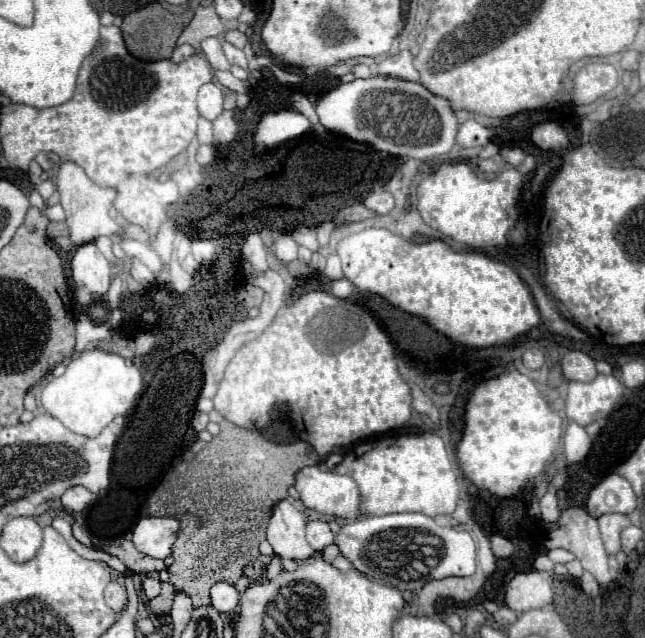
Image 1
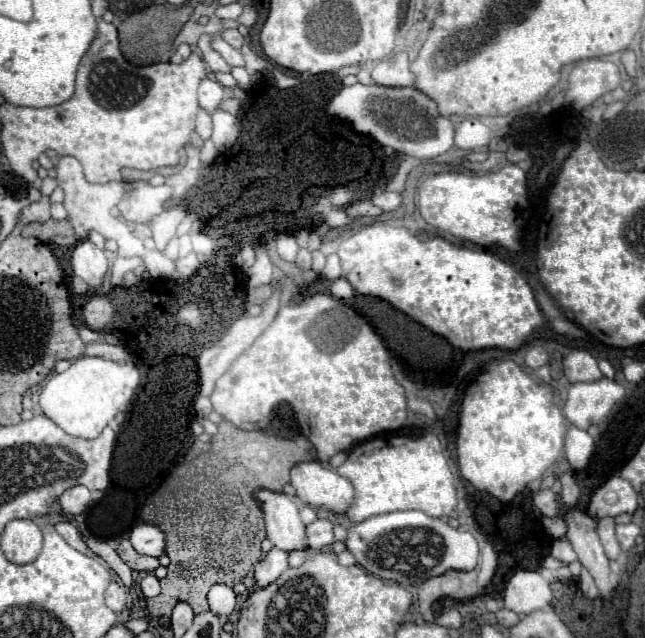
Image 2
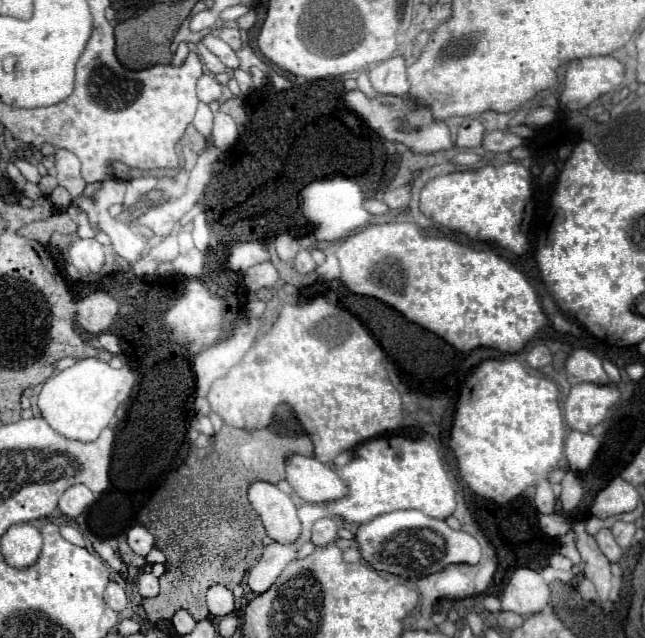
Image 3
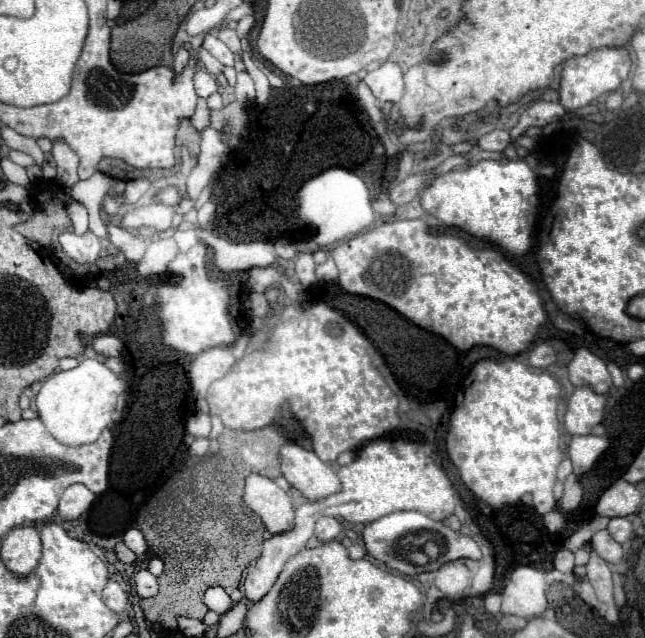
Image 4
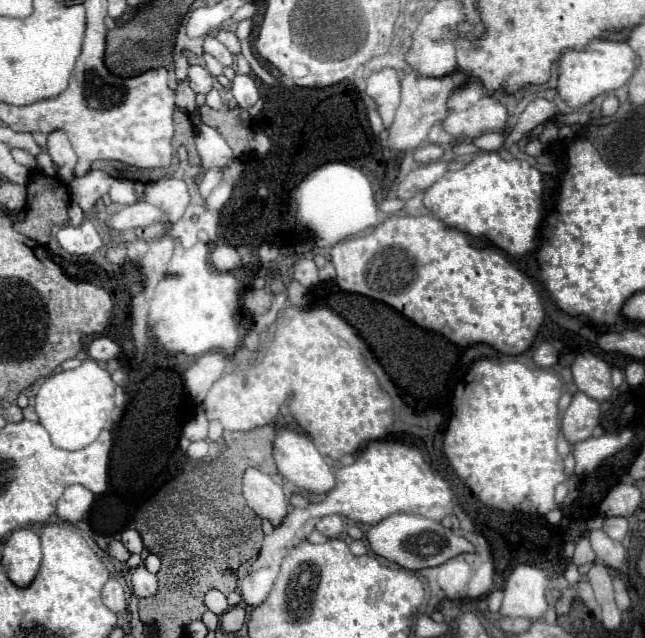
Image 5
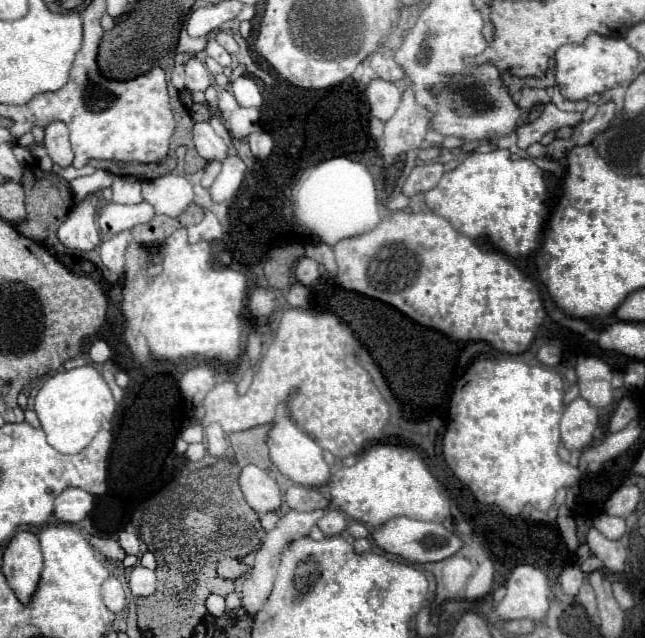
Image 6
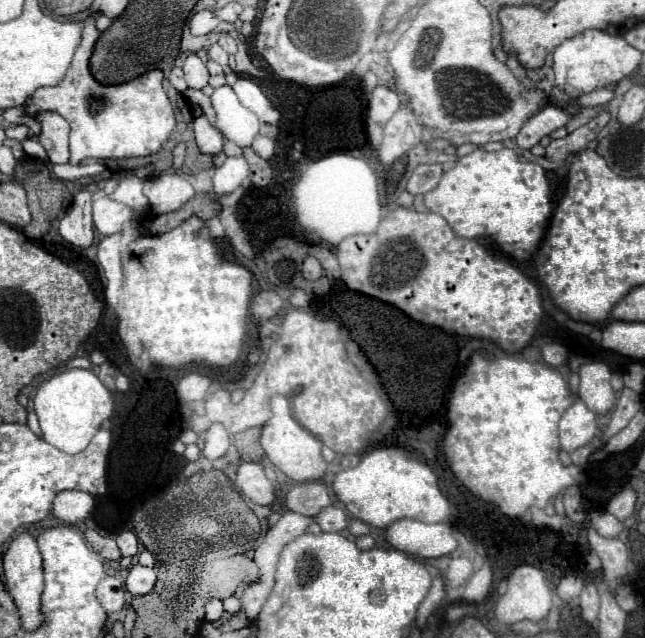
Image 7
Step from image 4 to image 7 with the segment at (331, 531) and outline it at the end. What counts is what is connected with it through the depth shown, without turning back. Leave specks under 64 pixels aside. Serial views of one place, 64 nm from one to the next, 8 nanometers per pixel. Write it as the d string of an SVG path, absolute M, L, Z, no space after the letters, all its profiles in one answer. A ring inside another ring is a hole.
M328 506L324 508L318 516L316 516L318 526L322 528L322 532L342 532L346 528L346 514L342 508L338 506Z

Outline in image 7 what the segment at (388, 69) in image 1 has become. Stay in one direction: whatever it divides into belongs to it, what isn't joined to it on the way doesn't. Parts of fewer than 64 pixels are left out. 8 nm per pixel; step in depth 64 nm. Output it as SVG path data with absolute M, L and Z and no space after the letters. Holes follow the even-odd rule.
M376 86L368 98L368 118L378 124L386 124L400 108L400 94L390 86Z

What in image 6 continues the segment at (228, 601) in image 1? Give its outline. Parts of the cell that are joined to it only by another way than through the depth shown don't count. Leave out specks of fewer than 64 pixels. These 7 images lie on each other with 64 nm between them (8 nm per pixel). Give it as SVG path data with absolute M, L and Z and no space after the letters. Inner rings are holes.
M210 594L208 596L208 600L206 600L206 608L208 608L208 612L212 614L212 616L222 616L224 612L226 612L226 606L224 606L224 598L222 596L218 596L218 594Z

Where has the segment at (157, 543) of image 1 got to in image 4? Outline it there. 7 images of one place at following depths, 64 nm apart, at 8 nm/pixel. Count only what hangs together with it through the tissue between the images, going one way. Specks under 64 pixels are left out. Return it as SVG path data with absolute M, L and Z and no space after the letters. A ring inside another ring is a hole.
M138 528L126 530L126 534L124 534L124 544L126 544L136 556L142 556L142 554L148 552L146 538L144 538L144 534L142 534Z

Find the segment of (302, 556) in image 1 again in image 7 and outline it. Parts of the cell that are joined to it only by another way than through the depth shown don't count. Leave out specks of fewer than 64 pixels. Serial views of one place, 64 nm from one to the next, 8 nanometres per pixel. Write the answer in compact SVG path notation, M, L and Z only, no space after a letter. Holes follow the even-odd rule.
M244 462L238 466L236 472L236 486L238 490L258 506L272 506L274 502L274 482L270 482L264 474L262 464Z

